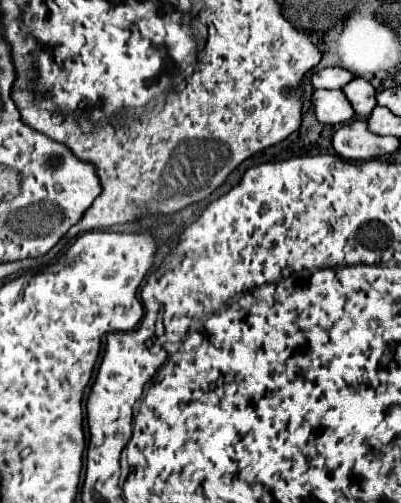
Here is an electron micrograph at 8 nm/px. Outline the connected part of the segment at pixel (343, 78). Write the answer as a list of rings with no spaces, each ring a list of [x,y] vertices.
[[[325,68],[319,70],[311,76],[311,84],[315,88],[325,88],[325,90],[341,90],[345,84],[349,84],[349,80],[353,80],[355,76],[349,74],[349,70],[343,68]]]

